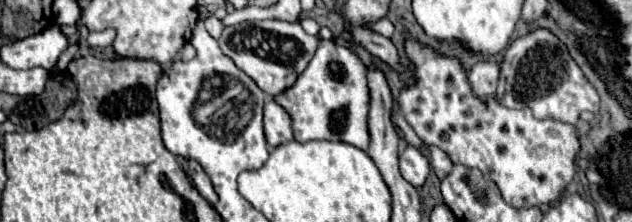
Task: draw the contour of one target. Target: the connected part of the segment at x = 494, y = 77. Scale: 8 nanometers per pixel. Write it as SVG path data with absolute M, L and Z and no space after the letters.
M478 62L468 74L472 94L480 100L488 100L490 94L494 94L496 82L498 82L498 64L492 62Z

